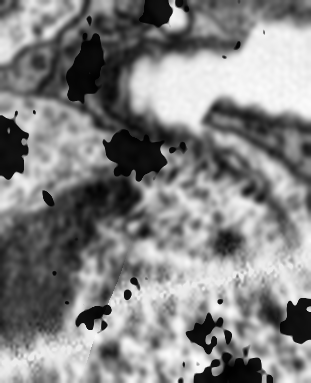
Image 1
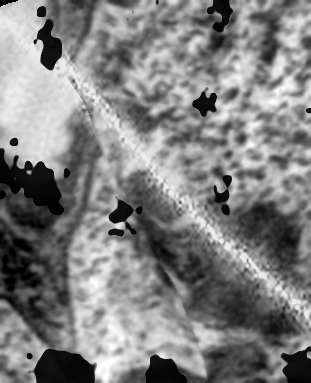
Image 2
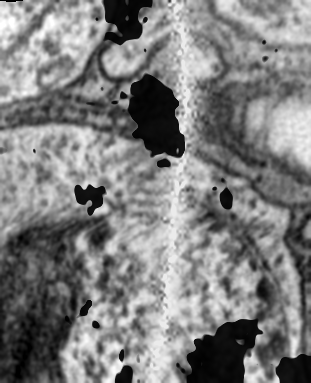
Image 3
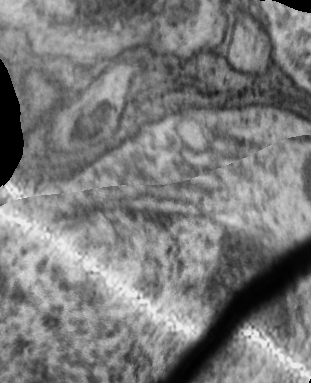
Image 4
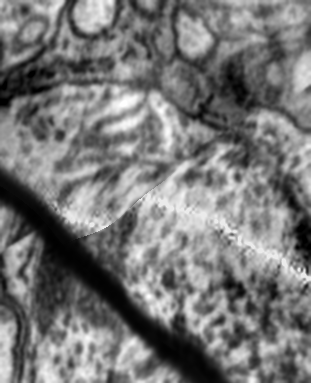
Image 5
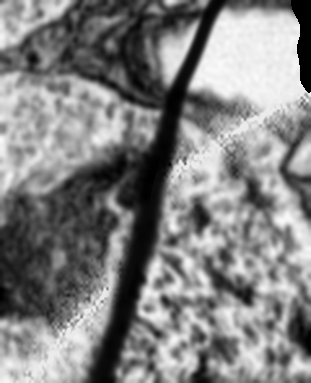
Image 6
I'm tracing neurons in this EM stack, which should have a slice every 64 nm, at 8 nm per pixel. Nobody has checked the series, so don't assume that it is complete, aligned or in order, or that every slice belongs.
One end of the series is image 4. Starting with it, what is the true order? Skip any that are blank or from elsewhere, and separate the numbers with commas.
4, 5, 3, 2, 6, 1

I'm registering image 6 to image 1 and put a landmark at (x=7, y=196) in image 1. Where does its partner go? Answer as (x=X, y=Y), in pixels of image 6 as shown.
(x=16, y=176)

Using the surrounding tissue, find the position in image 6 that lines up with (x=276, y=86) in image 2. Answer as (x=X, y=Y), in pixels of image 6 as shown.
(x=175, y=299)

